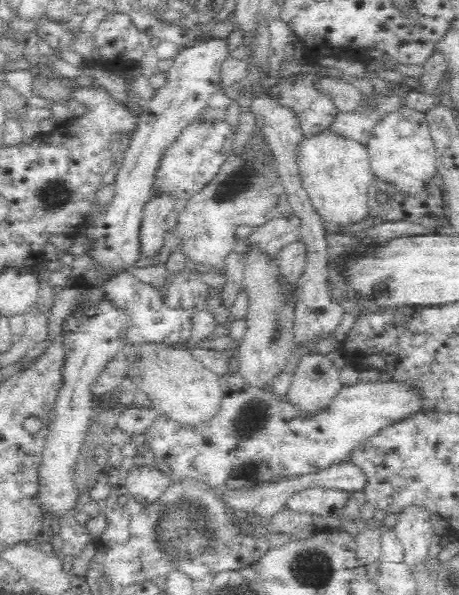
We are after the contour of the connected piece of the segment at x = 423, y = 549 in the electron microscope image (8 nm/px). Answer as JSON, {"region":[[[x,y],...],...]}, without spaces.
{"region":[[[405,508],[390,523],[397,531],[404,552],[401,562],[414,573],[414,570],[417,570],[421,564],[426,564],[430,558],[429,550],[435,536],[432,532],[430,514],[427,510],[419,508]]]}

